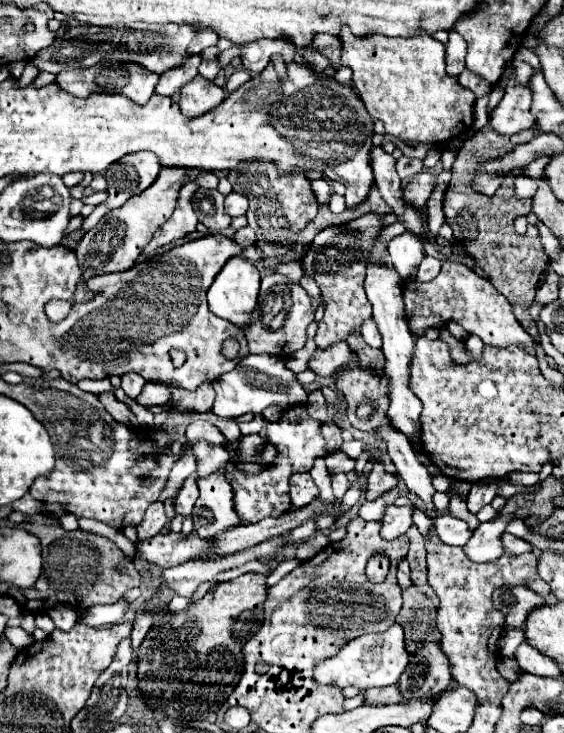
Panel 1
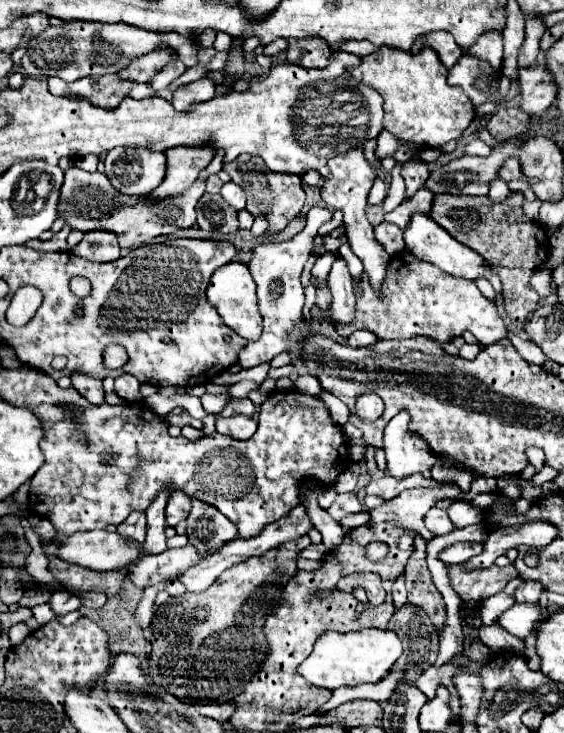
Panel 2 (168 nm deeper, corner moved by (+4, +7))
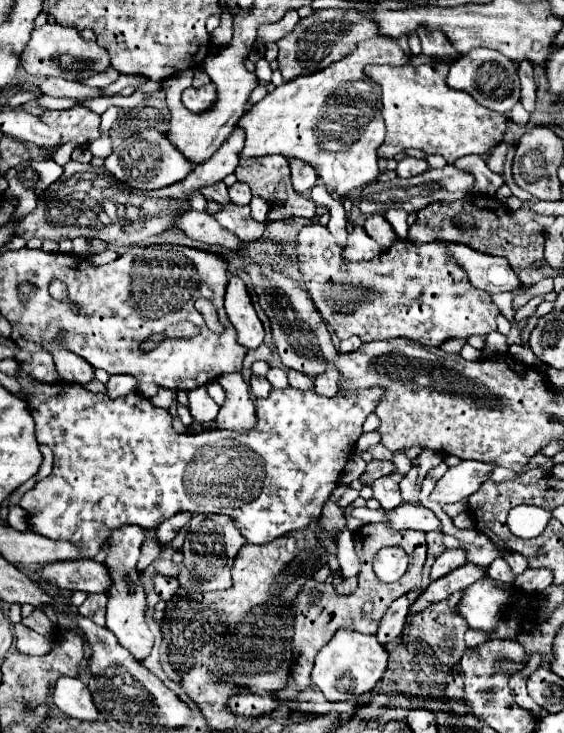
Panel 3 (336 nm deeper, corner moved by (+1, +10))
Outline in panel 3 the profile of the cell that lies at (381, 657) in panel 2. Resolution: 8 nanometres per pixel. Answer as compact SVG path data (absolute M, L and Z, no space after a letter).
M341 629L335 637L317 653L311 671L311 681L323 691L327 701L341 701L345 695L355 697L369 693L383 677L387 669L389 653L379 645L375 635L363 635L353 629Z

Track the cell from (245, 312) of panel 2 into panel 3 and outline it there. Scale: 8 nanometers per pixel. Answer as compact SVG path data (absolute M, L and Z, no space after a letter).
M231 277L227 285L225 309L227 309L231 325L235 327L237 343L247 349L257 349L265 337L263 323L259 321L251 303L249 291L239 277Z

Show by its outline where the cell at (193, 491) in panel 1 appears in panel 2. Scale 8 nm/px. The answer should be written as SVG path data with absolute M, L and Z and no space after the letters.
M178 490L178 492L172 492L170 500L168 500L168 506L166 506L166 524L168 526L176 526L180 520L184 520L190 512L190 500L188 500L188 494Z

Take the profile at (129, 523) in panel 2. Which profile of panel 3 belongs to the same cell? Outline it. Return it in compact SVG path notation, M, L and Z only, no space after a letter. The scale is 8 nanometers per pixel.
M125 525L121 529L111 531L111 535L105 539L109 543L109 553L105 557L105 565L111 573L111 587L105 591L107 593L107 627L115 633L115 637L119 639L119 643L139 661L143 663L153 647L153 633L145 623L145 609L147 609L147 601L145 601L145 589L141 585L141 579L137 575L135 563L139 559L141 553L141 545L145 541L145 533L143 529L139 529L137 525Z

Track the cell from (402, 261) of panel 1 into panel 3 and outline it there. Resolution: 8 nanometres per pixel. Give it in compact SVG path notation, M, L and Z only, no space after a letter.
M369 215L363 229L367 231L367 235L371 239L375 239L381 247L391 247L397 239L395 239L395 233L391 233L391 227L387 225L387 219L383 215Z

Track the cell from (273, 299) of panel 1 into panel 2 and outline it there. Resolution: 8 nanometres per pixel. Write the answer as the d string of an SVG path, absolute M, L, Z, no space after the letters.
M312 208L306 214L306 220L308 220L306 228L300 234L296 234L292 240L282 242L282 244L258 244L252 252L248 268L254 276L256 286L258 286L258 308L264 318L264 330L258 340L248 342L242 348L240 360L238 360L242 368L254 368L262 362L270 362L274 356L288 350L292 332L304 324L304 318L302 318L304 288L302 288L300 276L302 276L304 264L306 264L310 250L312 250L312 238L316 236L318 228L324 222L332 220L332 212L326 208Z

